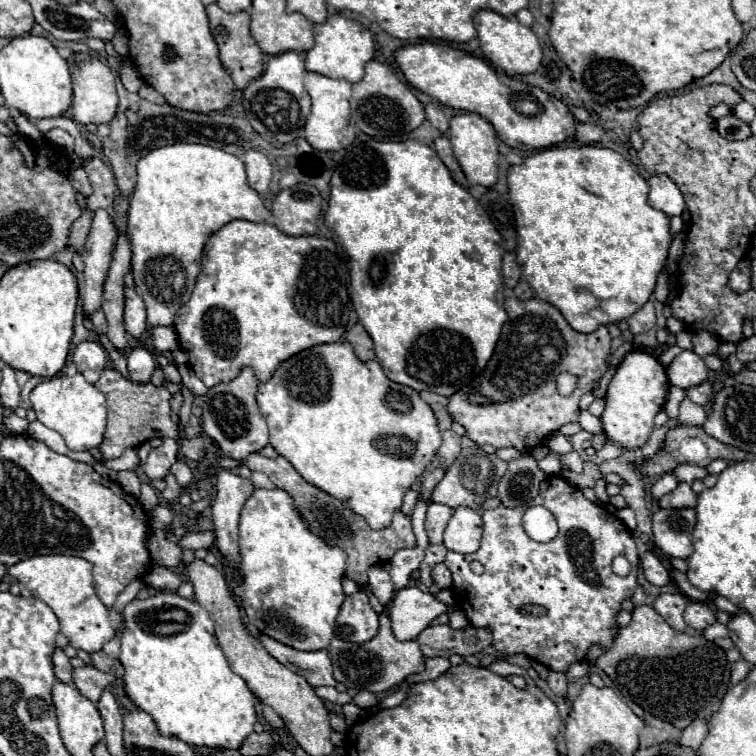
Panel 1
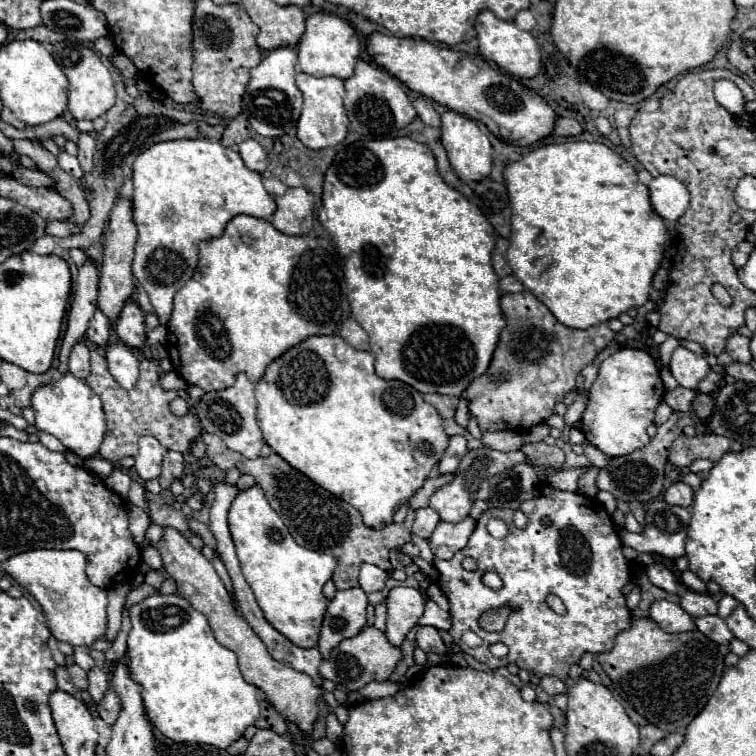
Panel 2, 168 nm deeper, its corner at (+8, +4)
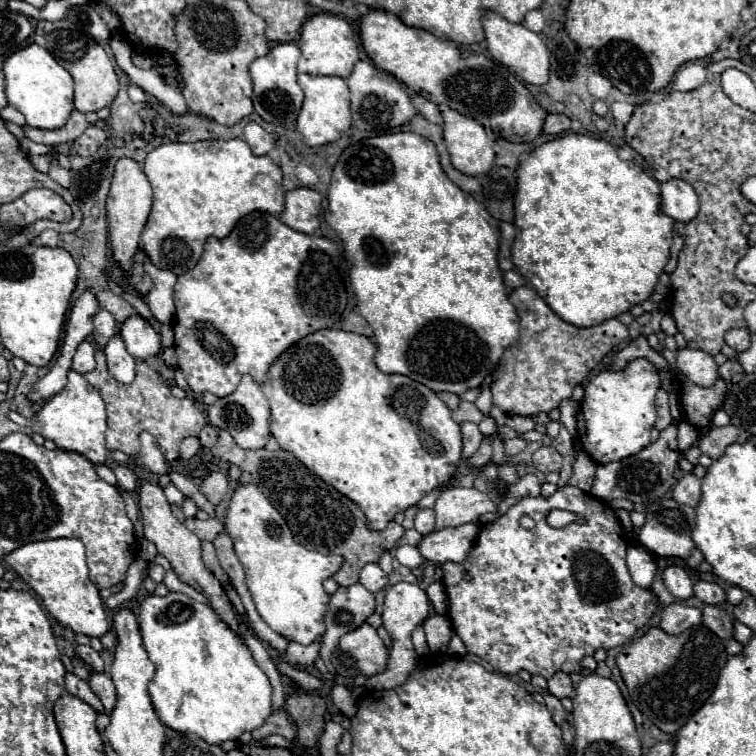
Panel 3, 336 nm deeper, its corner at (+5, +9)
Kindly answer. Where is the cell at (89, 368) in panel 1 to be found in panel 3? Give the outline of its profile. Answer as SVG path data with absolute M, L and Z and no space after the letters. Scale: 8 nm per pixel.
M83 341L77 347L77 353L73 357L73 369L77 373L89 373L95 367L95 359L93 359L93 345L89 341Z

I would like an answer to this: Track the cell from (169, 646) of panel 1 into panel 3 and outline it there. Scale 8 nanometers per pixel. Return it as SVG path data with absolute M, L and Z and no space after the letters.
M167 593L165 597L159 597L159 595L149 595L141 607L139 607L139 629L141 629L141 639L143 639L143 647L149 655L149 659L155 663L155 677L151 679L149 683L149 695L151 695L151 701L153 701L153 707L161 719L163 725L179 731L179 733L195 733L199 735L203 741L207 743L217 743L221 745L223 741L229 741L229 739L239 739L241 733L245 731L253 731L257 727L261 727L265 723L265 719L271 715L273 707L271 707L271 683L267 679L267 675L255 665L253 657L251 657L251 651L247 649L247 645L243 643L243 639L239 635L235 635L213 611L209 605L205 603L197 603L193 601L191 597L183 595L183 593Z

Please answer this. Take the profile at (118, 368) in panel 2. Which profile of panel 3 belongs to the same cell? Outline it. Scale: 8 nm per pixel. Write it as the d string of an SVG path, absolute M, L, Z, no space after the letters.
M115 335L107 345L105 345L105 357L109 365L109 373L119 381L119 383L131 383L135 379L135 359L127 353L125 343L119 335Z

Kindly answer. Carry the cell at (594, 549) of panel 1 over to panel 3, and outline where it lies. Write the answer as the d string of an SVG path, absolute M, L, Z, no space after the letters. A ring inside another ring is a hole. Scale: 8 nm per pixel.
M565 485L551 497L523 497L505 515L487 525L467 559L459 563L443 563L443 583L449 597L449 619L453 631L461 637L467 653L485 659L495 671L513 675L527 669L531 675L543 675L549 679L553 673L579 671L579 661L585 655L593 655L599 647L613 649L633 639L635 631L643 627L657 609L657 597L637 587L625 565L627 539L623 537L621 521L615 509L591 493L579 487ZM549 509L563 509L581 515L585 523L569 523L563 529L553 529L545 523ZM529 515L535 519L533 529L523 529L519 517ZM463 573L471 573L471 581L463 579Z

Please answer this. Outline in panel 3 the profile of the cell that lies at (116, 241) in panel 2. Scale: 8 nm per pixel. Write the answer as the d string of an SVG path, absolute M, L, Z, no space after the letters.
M119 159L119 163L115 165L113 183L111 183L109 197L107 197L107 221L109 221L109 241L113 249L113 261L127 275L131 273L133 257L139 249L139 237L143 233L143 227L151 211L151 199L153 199L151 185L141 165L131 159Z

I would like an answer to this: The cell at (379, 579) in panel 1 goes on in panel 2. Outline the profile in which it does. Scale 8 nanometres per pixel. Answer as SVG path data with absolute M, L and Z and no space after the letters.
M362 564L358 574L358 584L364 592L378 592L384 588L388 574L374 564Z

